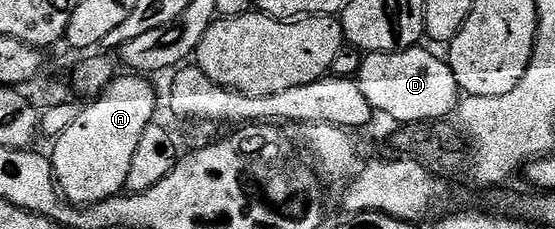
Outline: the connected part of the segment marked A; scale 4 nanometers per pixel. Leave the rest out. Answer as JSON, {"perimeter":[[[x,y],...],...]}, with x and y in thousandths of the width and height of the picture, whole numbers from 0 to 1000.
{"perimeter":[[[225,319],[205,341],[195,389],[166,437],[141,524],[99,607],[92,672],[99,795],[126,886],[177,886],[227,830],[250,616],[277,533],[283,463],[277,367],[252,323]]]}

